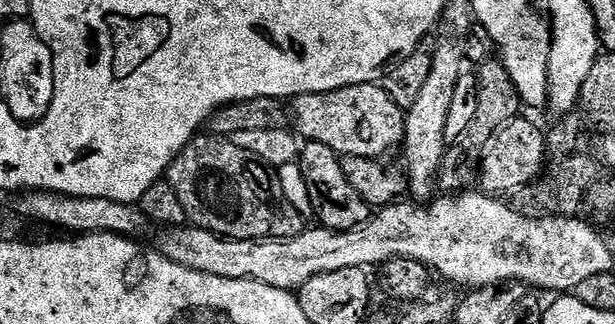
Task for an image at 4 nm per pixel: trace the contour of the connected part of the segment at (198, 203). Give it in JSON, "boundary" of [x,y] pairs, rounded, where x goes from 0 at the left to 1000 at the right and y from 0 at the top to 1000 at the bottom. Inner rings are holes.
{"boundary":[[[319,417],[301,451],[301,463],[291,469],[291,481],[272,525],[268,556],[288,599],[288,611],[294,611],[299,670],[315,701],[364,728],[367,741],[468,741],[496,713],[496,673],[463,611],[452,528],[424,500],[418,475],[392,463],[392,451],[385,451],[371,423]]]}

